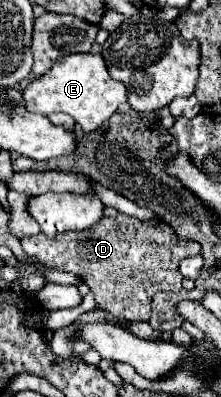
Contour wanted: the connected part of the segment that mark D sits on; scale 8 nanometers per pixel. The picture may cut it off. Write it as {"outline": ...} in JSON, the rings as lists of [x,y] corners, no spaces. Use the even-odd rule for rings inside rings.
{"outline":[[[105,208],[105,216],[97,228],[65,232],[55,238],[39,232],[37,236],[21,238],[21,246],[29,256],[39,258],[43,264],[77,274],[95,292],[97,306],[103,306],[109,314],[129,322],[149,320],[155,292],[179,292],[183,276],[177,272],[177,264],[183,258],[197,256],[201,250],[199,242],[177,238],[163,220],[139,220],[117,212],[115,208]]]}

